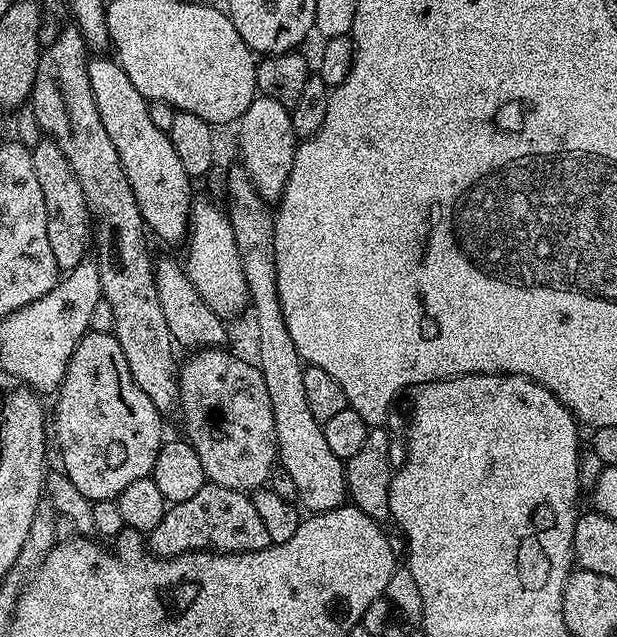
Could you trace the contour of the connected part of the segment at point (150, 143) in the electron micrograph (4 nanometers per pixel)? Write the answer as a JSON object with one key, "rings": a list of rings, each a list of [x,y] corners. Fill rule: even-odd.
{"rings":[[[97,53],[90,58],[87,65],[87,81],[91,81],[91,93],[95,97],[95,109],[99,109],[99,121],[119,153],[123,173],[131,185],[131,193],[139,205],[146,228],[153,231],[165,243],[177,243],[186,238],[191,231],[191,208],[195,202],[191,176],[175,153],[171,145],[169,132],[158,129],[151,121],[150,100],[135,89],[131,77],[108,54]]]}

